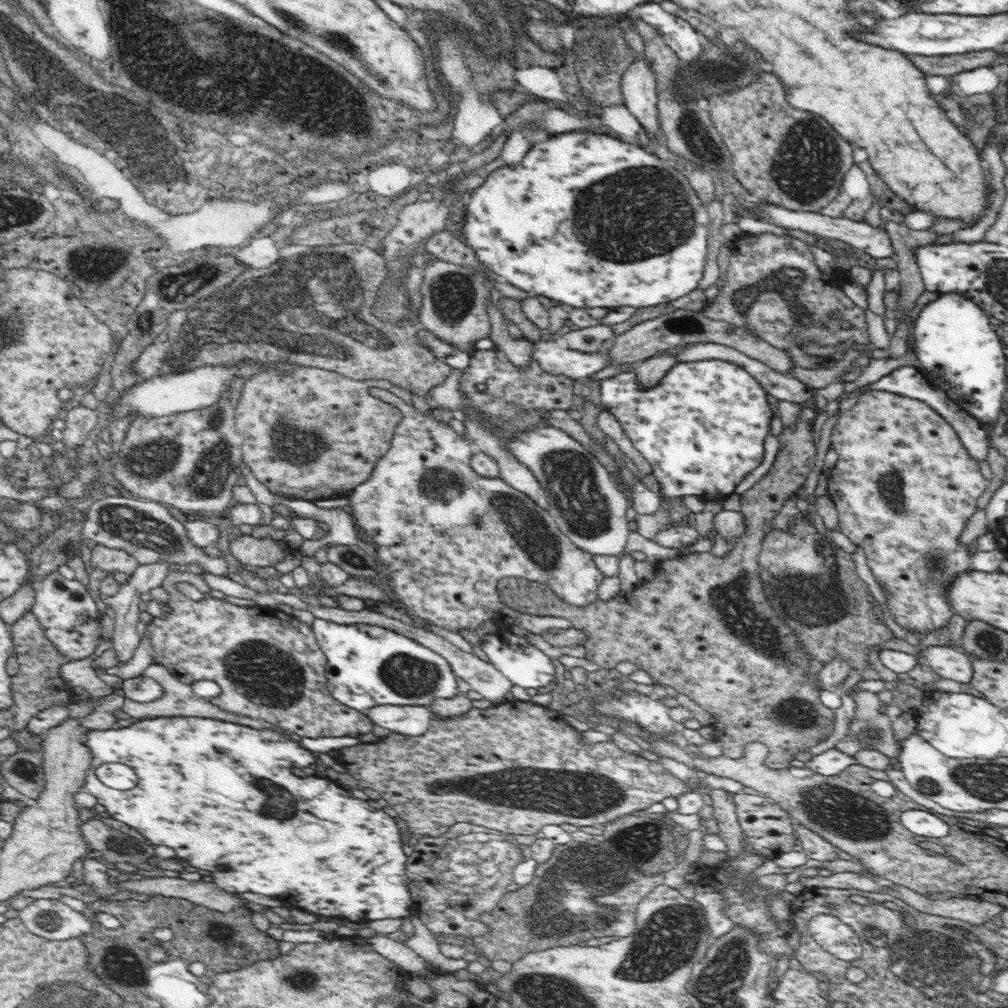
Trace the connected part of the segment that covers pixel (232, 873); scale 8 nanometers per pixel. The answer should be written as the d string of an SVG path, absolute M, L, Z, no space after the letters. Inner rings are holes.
M195 716L152 717L142 719L118 730L90 730L83 741L89 747L93 757L82 790L97 798L98 808L101 809L102 813L128 824L134 830L138 830L142 836L146 836L151 844L155 846L174 848L175 856L182 859L186 865L195 866L200 870L207 870L214 879L212 882L226 893L238 893L240 895L245 892L252 892L269 897L282 896L282 898L276 899L280 899L285 903L288 900L298 902L298 906L296 906L298 909L304 908L307 912L314 912L317 916L322 914L322 916L318 917L326 920L332 920L328 916L340 916L340 918L348 918L348 920L358 923L386 920L386 918L402 919L404 917L408 918L412 914L413 900L407 886L409 881L404 868L406 855L402 851L403 844L400 843L400 830L396 825L396 821L386 812L382 812L382 808L378 808L378 806L374 808L372 806L374 802L354 798L350 792L346 792L344 788L334 784L333 780L319 776L300 778L296 774L292 774L292 766L304 768L304 766L308 766L312 762L318 762L318 759L314 758L312 751L302 748L302 745L296 744L296 741L288 740L283 735L267 728L248 728L248 726L242 726L241 724L220 722L220 720L216 719ZM107 762L120 762L120 764L126 764L126 766L134 768L134 772L138 774L138 786L132 788L132 794L126 794L124 790L110 788L96 778L96 775L93 774L96 768ZM274 790L278 790L280 794L270 796L270 792L274 792ZM202 818L208 818L210 824L186 824L186 822L192 822L192 820L200 822Z

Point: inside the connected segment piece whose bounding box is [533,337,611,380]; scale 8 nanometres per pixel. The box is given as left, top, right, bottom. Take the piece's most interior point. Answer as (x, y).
(555, 360)

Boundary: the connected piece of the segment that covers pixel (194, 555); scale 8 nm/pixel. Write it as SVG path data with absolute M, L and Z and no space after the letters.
M117 494L108 496L110 504L100 504L94 501L83 522L82 535L86 540L96 544L124 550L131 554L139 565L154 564L165 560L169 564L198 564L204 573L210 572L218 576L228 574L228 562L222 557L212 557L202 548L190 543L187 536L184 519L167 506L140 498L123 497Z

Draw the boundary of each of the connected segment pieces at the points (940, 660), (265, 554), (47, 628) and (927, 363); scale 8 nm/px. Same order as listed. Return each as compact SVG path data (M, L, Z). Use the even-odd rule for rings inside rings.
M929 646L923 651L926 664L933 669L941 679L948 679L969 685L973 680L974 669L970 656L956 647Z
M240 536L234 542L228 543L230 551L242 564L252 566L274 567L275 564L284 560L286 549L292 550L284 542L275 542L271 538L259 540L251 536Z
M60 571L49 573L42 581L35 586L35 601L31 611L37 616L40 621L42 630L46 638L50 640L52 645L56 647L56 652L60 655L66 655L70 660L80 660L88 658L94 654L94 650L102 641L101 627L98 618L98 608L88 589L79 581L68 580Z
M946 293L928 303L919 313L912 332L915 336L919 368L930 378L931 383L946 395L954 404L960 406L970 416L974 416L982 426L993 426L998 422L1002 409L1003 396L1006 392L1006 357L1002 343L994 326L988 321L989 316L977 303L962 294Z

